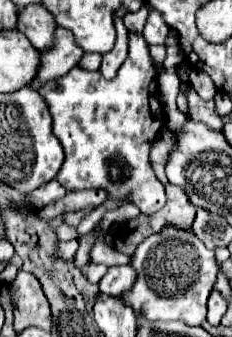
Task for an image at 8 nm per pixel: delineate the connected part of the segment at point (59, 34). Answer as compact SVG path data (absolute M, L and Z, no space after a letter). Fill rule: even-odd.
M57 26L55 46L51 50L41 50L39 54L41 54L41 62L39 62L37 74L29 84L33 90L39 90L43 84L65 76L71 68L77 66L83 50L75 44L73 34L69 30Z

